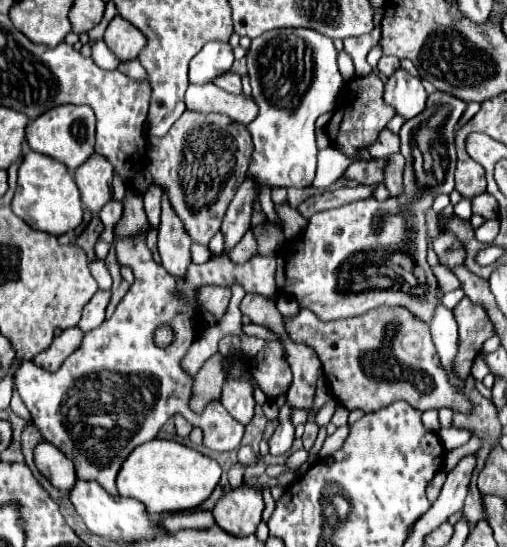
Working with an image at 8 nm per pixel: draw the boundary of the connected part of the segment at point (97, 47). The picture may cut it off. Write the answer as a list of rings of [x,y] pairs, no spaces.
[[[102,38],[94,44],[94,48],[92,48],[92,58],[94,58],[97,66],[110,71],[115,70],[120,63],[120,58],[118,58],[114,52],[108,50],[108,46],[104,44]]]

